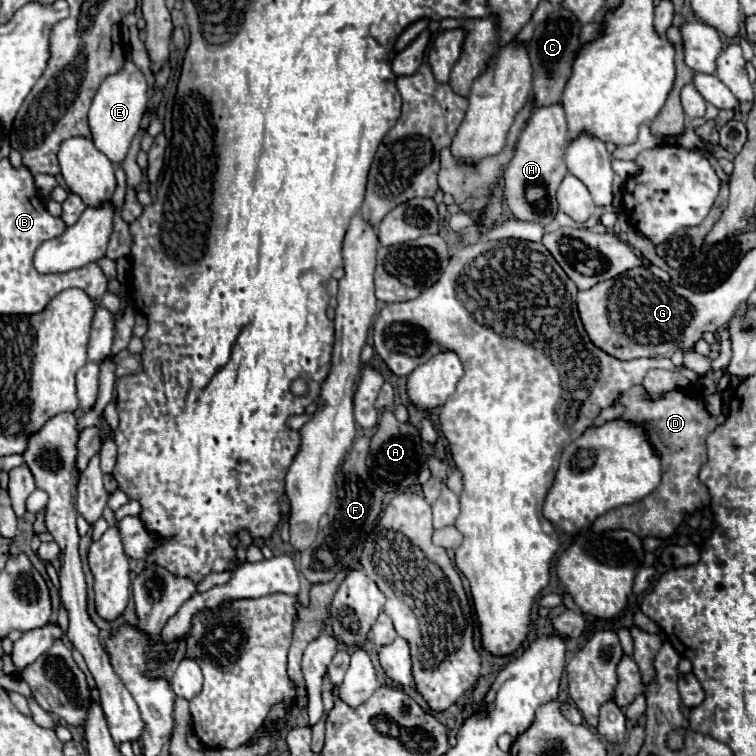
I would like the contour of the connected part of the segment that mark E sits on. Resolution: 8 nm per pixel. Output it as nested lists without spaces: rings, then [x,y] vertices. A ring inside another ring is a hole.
[[[128,52],[124,68],[120,68],[120,72],[108,76],[104,84],[100,84],[94,96],[94,102],[90,106],[90,114],[88,114],[94,146],[100,152],[104,152],[114,164],[124,160],[130,148],[130,142],[140,128],[140,120],[146,112],[146,102],[148,102],[148,82],[144,74],[140,72],[140,68],[134,64],[132,54]]]

